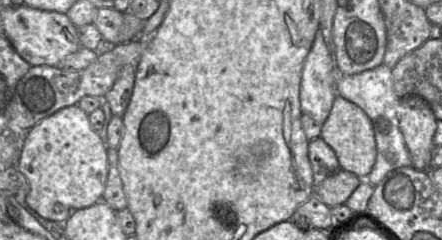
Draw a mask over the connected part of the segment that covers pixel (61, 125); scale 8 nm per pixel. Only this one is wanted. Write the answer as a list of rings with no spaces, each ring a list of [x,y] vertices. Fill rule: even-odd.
[[[77,104],[58,110],[29,129],[16,165],[30,185],[27,206],[45,219],[64,223],[74,211],[103,200],[108,178],[107,146]]]

